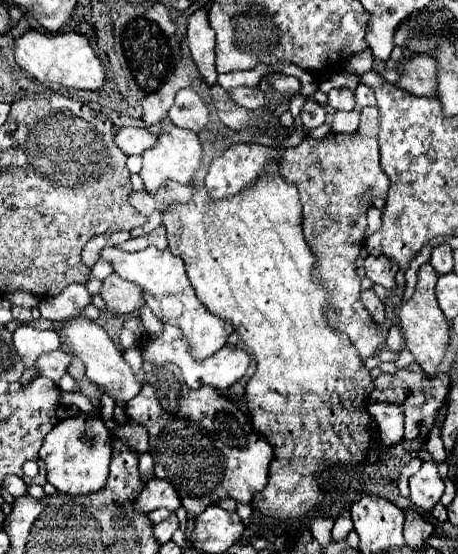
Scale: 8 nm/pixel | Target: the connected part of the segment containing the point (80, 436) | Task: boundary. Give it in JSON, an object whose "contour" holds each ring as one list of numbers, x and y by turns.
{"contour":[[77,413,55,425,43,441,39,457,47,465,47,481,65,495,89,495,99,491,109,475,111,433,99,413]]}

